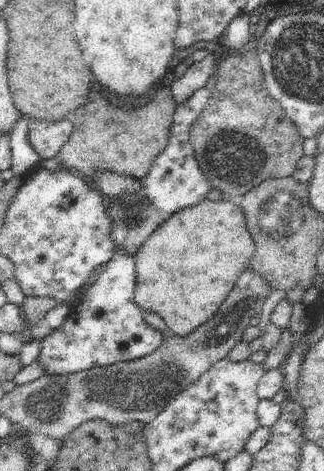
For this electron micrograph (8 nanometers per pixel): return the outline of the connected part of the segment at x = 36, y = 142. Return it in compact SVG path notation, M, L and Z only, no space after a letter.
M65 118L58 122L32 120L29 125L30 144L41 160L54 158L71 135L72 121Z

